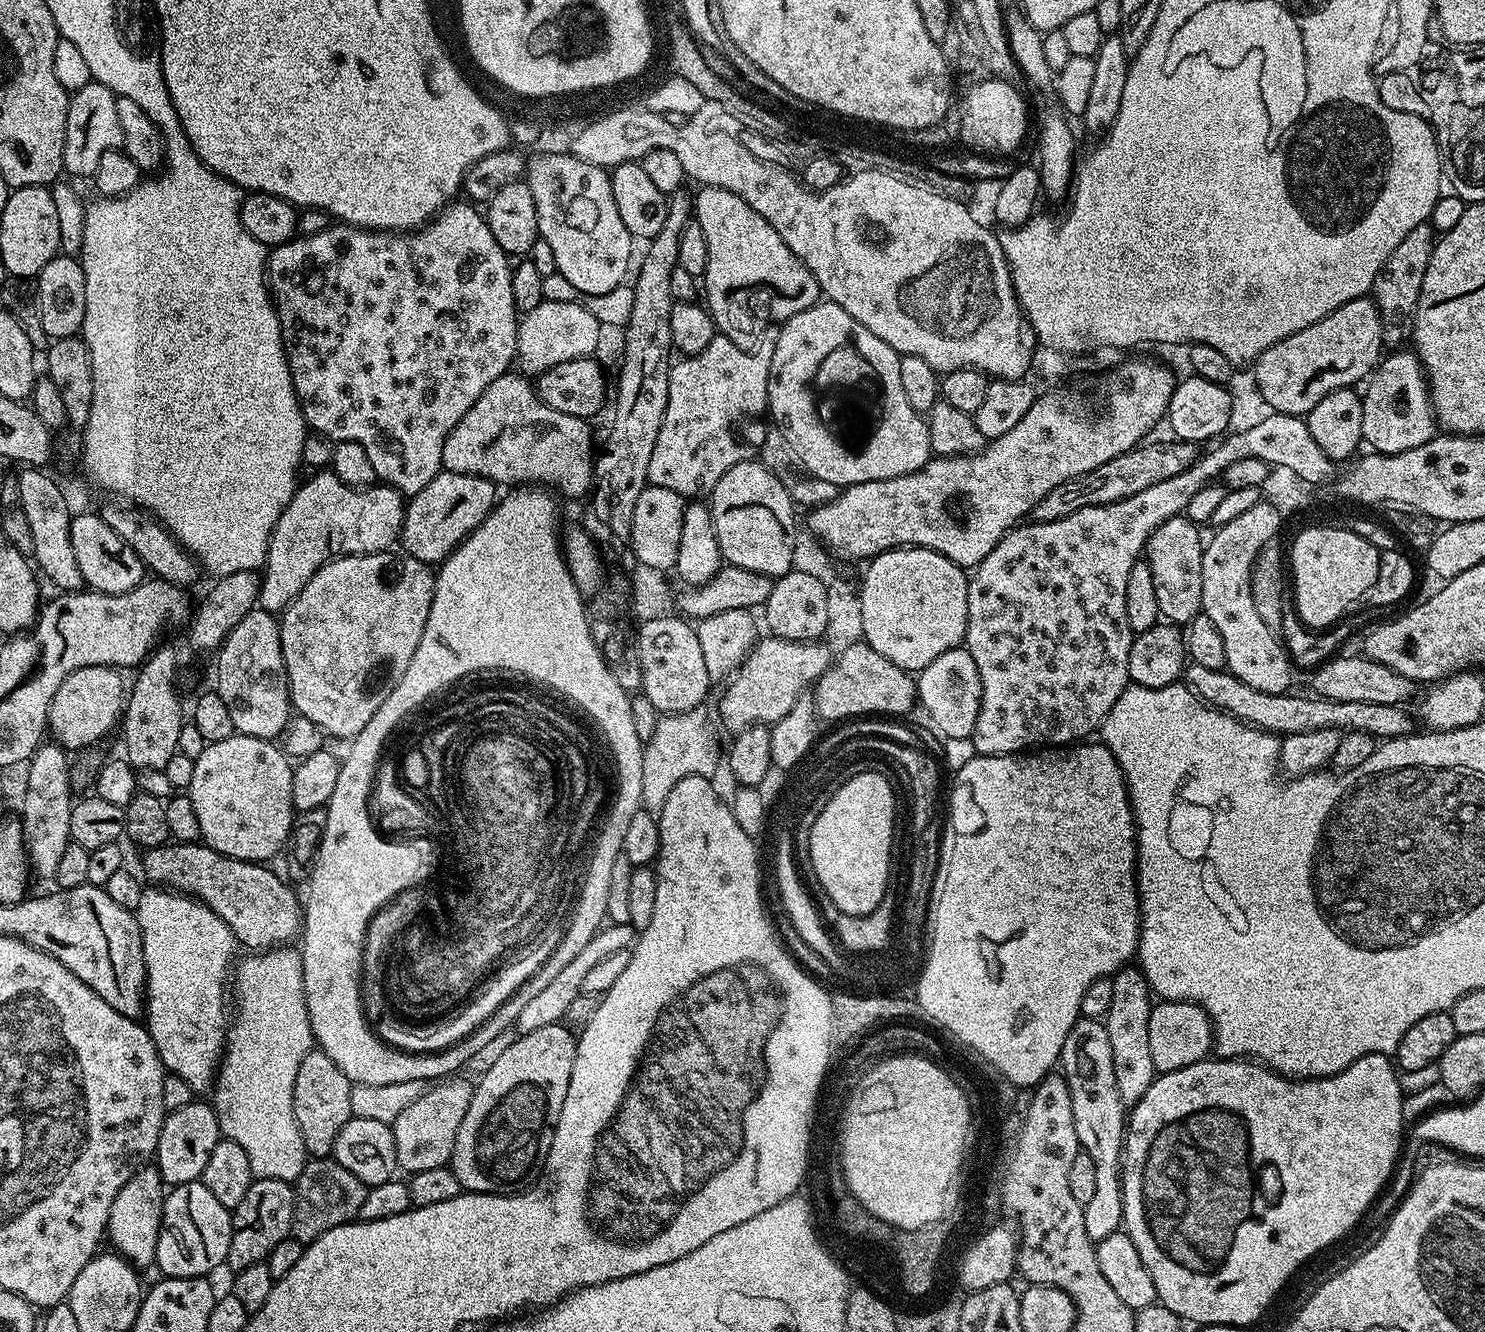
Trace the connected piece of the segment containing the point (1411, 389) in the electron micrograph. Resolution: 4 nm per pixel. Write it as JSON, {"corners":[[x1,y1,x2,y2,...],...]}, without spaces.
{"corners":[[1415,351,1392,352,1381,359,1376,365,1375,372,1367,381,1362,392,1362,434,1363,443,1369,444,1372,452,1390,454,1402,454,1402,450,1414,450,1414,446,1422,446,1430,442,1437,435,1438,425,1432,411,1432,397,1428,394,1426,377,1420,367,1420,359,1416,357]]}

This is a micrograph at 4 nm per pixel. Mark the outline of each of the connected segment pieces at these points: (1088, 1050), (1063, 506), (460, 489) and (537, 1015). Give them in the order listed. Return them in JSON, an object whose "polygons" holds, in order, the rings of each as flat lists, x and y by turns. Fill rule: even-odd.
{"polygons":[[[1076,1020,1062,1042,1059,1067,1070,1090,1070,1106,1074,1110,1074,1130,1082,1151,1094,1161,1095,1193,1083,1204,1086,1234,1093,1242,1121,1231,1124,1222,1124,1191,1120,1170,1126,1135,1126,1105,1118,1094,1114,1078,1114,1050,1110,1050,1110,1034,1098,1020]],[[1173,439,1172,444,1148,443,1141,443,1126,454,1118,454,1118,458,1110,458,1110,462,1102,462,1098,470,1078,474,1078,478,1070,478,1062,482,1062,486,1054,486,1054,490,1050,490,1050,494,1032,508,1031,519,1054,522,1059,516,1074,514,1074,510,1082,510,1086,506,1102,506,1130,498,1130,494,1139,494,1141,490,1154,486,1154,482,1166,482,1166,478,1182,474,1182,470,1191,466,1198,455,1197,445,1191,440]],[[441,470,407,501,399,547,426,565,439,565,492,513,497,503,498,485,493,480]],[[609,923,607,926,601,928,599,932,594,934,594,938,590,938,590,942,585,948,522,1009,514,1025,515,1031,519,1035,525,1036,534,1030,542,1030,542,1026,561,1023,566,1010,574,1002,574,998,580,996,582,992,582,981,586,979,587,972,597,962,602,962,602,958,607,958,609,954,614,954,618,950,629,950,633,947,633,944,634,929,631,924]]]}

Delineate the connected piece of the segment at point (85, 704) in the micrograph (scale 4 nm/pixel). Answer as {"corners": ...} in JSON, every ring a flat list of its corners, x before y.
{"corners":[[82,666,58,686,48,711,51,739,65,750,96,744,112,727,117,727,126,703,126,680,110,666]]}

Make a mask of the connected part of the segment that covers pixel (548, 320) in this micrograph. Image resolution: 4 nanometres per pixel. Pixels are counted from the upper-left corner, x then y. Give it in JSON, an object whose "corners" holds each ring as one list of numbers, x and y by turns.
{"corners":[[543,300,534,310,523,313,516,326,516,360,518,368,524,374,539,374,558,366,558,362,570,362,583,356,592,356,600,344,602,326,594,314,590,314,587,303,571,300,570,302,550,302]]}

